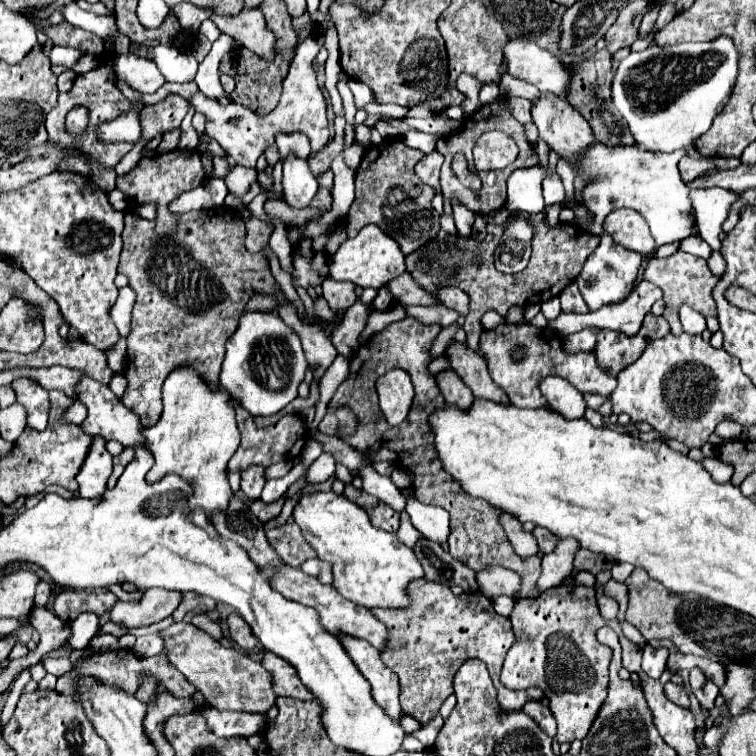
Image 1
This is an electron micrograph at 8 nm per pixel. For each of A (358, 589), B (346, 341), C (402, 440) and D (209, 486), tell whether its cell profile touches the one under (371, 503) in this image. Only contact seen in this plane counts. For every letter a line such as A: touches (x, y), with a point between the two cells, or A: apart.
A: touches (371, 522)
B: apart
C: apart
D: apart

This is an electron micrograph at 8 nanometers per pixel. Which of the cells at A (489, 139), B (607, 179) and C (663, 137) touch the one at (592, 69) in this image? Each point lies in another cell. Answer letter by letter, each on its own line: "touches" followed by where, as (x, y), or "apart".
A: apart
B: touches (615, 147)
C: touches (619, 111)

